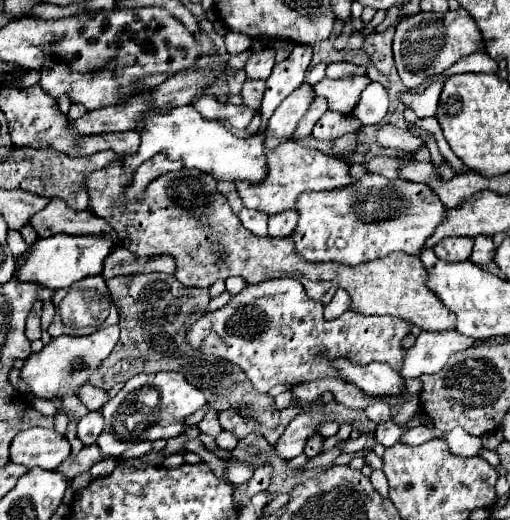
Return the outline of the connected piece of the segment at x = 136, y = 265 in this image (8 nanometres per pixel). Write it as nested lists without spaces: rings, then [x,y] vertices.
[[[116,247],[104,261],[104,279],[116,277],[116,275],[136,275],[136,273],[152,273],[152,271],[164,271],[168,275],[174,275],[176,263],[168,255],[158,257],[136,257],[132,251],[124,247]]]

